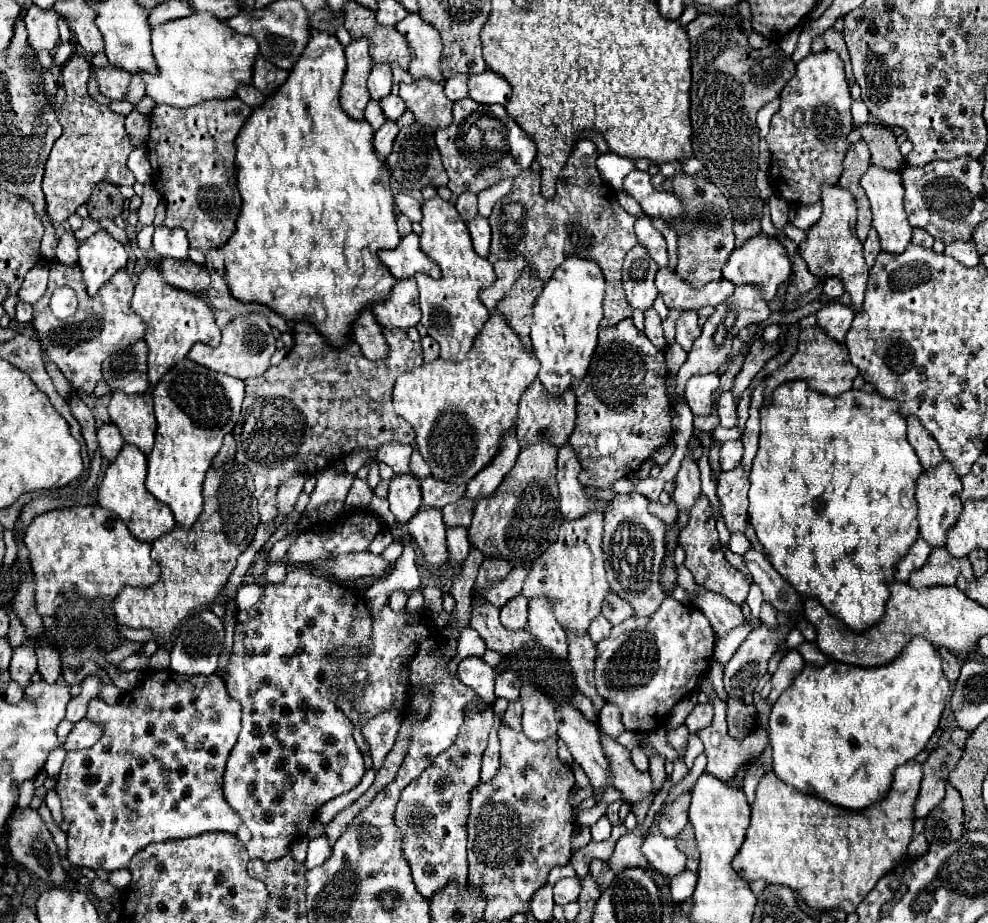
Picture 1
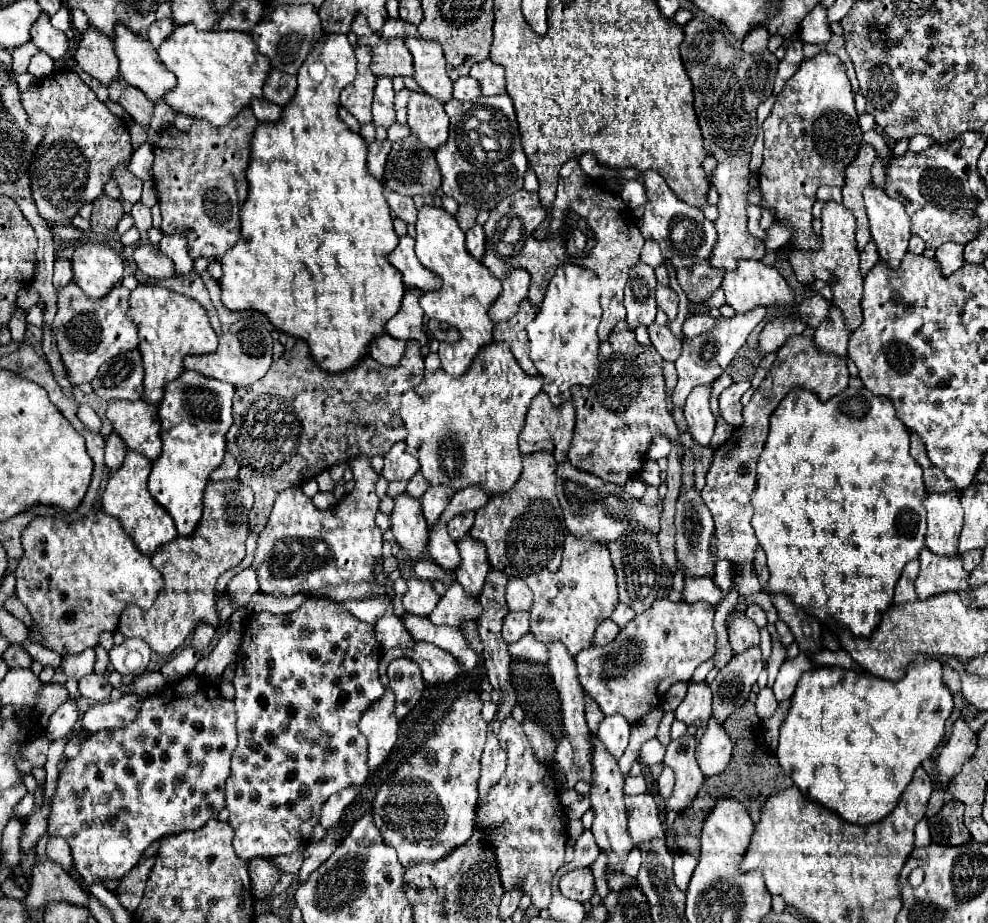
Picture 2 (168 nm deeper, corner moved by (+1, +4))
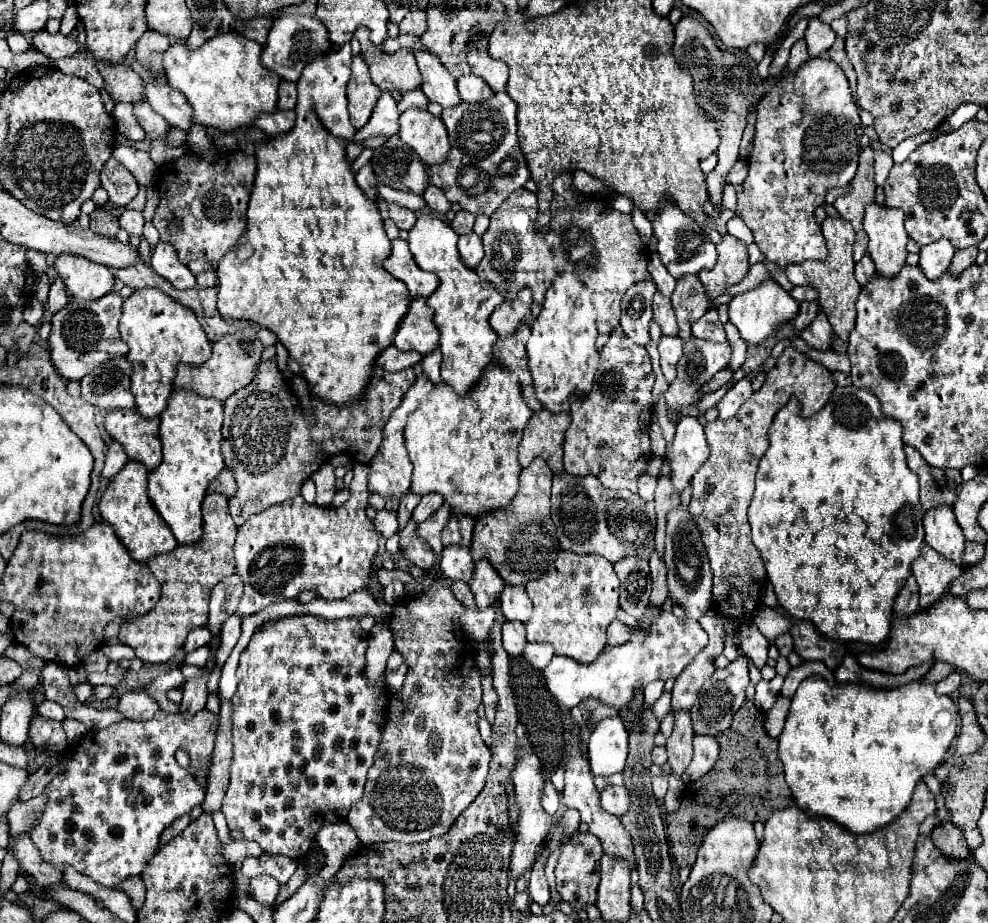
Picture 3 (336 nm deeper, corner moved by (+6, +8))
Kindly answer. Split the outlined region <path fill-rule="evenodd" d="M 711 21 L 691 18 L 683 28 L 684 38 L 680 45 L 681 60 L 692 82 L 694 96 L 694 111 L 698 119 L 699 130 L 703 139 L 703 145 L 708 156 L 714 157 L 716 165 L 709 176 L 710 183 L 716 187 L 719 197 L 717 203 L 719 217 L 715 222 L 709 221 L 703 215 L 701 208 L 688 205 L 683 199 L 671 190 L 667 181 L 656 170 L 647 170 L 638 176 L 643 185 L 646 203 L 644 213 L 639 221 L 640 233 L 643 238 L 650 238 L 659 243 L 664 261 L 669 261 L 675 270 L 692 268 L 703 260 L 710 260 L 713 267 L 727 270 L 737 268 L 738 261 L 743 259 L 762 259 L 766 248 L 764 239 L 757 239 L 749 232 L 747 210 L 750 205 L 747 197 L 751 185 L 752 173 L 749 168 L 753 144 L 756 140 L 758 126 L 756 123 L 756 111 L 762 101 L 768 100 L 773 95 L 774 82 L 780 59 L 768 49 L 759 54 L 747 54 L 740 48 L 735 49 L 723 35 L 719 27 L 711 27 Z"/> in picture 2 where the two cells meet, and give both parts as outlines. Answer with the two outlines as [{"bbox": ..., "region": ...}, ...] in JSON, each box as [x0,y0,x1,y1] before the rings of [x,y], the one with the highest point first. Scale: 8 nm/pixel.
[{"bbox":[680,18,780,270],"region":[[[691,18],[683,28],[684,38],[680,45],[681,60],[692,82],[694,96],[694,111],[698,119],[699,130],[703,139],[703,145],[708,156],[714,157],[716,165],[709,176],[710,183],[716,187],[719,197],[717,203],[719,217],[714,224],[717,231],[717,244],[713,248],[710,258],[713,267],[727,270],[737,268],[738,261],[743,259],[762,259],[766,248],[764,239],[757,239],[749,232],[747,210],[750,205],[747,197],[751,185],[752,173],[749,168],[753,144],[756,140],[758,126],[756,123],[756,111],[762,101],[768,100],[773,95],[774,82],[780,59],[768,49],[759,54],[747,54],[740,48],[735,49],[723,35],[719,27],[711,27],[711,21]]]},{"bbox":[638,170,718,270],"region":[[[647,170],[638,176],[638,180],[643,185],[646,195],[645,210],[639,221],[643,238],[657,241],[664,261],[669,261],[675,270],[692,268],[703,260],[710,260],[718,238],[713,221],[706,219],[701,208],[688,205],[679,198],[658,171]]]}]

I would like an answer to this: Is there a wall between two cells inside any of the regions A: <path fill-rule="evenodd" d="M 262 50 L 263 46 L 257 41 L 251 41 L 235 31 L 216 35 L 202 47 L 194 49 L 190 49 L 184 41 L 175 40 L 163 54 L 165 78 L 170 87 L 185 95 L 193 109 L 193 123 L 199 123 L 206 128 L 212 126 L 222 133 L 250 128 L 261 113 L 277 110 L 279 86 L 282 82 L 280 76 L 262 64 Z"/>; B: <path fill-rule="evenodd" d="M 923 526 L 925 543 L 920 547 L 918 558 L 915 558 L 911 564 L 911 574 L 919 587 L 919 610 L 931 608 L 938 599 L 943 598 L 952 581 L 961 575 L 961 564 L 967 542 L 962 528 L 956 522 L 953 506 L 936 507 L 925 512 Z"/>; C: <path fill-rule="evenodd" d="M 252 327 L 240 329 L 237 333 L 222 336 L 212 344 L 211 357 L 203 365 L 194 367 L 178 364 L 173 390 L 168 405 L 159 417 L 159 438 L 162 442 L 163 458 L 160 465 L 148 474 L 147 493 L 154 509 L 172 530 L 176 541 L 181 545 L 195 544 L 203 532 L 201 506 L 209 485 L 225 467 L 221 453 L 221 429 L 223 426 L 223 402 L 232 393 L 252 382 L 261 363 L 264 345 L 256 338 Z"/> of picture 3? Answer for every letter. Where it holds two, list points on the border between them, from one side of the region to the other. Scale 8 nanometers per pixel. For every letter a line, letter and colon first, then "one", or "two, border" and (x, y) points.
A: one
B: two, border (925, 543), (946, 559), (960, 565)
C: two, border (173, 389), (183, 388), (196, 392), (199, 395), (211, 396), (222, 402)

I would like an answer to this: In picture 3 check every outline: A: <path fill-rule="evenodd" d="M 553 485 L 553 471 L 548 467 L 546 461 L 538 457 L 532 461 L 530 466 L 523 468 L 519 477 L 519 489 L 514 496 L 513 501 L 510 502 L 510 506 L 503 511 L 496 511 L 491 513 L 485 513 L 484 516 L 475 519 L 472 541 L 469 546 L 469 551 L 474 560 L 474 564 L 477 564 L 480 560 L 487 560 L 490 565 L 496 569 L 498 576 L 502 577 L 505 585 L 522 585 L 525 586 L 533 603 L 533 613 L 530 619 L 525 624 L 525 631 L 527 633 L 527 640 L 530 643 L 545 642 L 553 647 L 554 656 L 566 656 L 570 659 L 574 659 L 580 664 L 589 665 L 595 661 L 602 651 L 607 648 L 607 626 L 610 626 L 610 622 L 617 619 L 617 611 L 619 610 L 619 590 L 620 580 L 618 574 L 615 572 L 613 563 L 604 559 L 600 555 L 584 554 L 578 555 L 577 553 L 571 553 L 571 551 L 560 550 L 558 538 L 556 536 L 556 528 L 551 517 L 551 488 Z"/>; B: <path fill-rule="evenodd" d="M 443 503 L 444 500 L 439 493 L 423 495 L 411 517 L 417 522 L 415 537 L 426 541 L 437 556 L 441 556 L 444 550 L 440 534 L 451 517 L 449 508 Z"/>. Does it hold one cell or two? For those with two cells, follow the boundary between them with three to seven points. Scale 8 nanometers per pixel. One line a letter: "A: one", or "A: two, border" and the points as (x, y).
A: two, border (561, 550), (556, 555), (550, 569), (540, 577), (532, 578), (524, 585)
B: two, border (442, 503), (427, 518), (417, 522)

